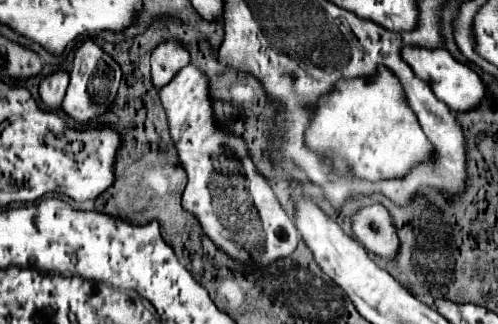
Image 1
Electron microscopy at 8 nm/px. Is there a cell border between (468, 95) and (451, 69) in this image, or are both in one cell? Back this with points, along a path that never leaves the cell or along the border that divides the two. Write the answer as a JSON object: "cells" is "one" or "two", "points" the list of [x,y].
{"cells":"one","points":[[466,83]]}

